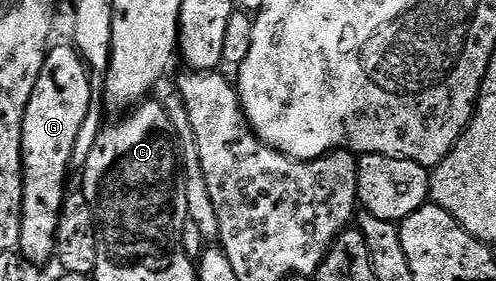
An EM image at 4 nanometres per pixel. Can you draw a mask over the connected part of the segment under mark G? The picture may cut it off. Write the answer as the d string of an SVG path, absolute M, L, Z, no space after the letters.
M69 43L57 44L46 53L46 61L40 70L40 78L36 78L36 86L22 123L22 233L17 247L21 255L34 264L46 264L49 260L51 263L55 255L54 235L58 233L58 215L68 195L66 175L72 172L73 150L89 108L90 73L87 65L76 47Z

